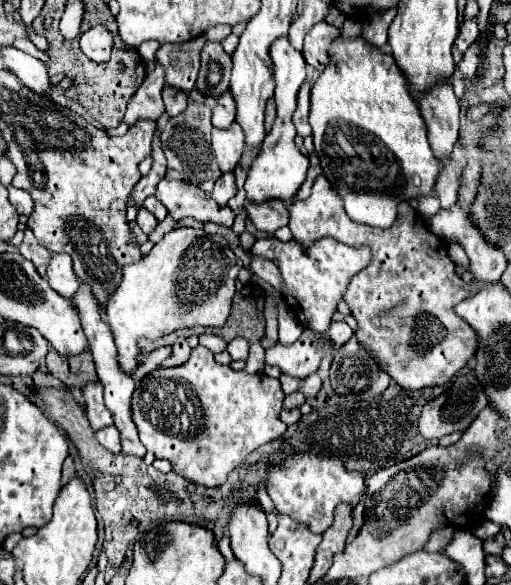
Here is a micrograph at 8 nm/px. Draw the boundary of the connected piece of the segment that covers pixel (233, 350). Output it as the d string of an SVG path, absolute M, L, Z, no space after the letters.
M235 338L227 344L227 352L233 360L247 360L247 352L249 352L249 344L245 338Z

